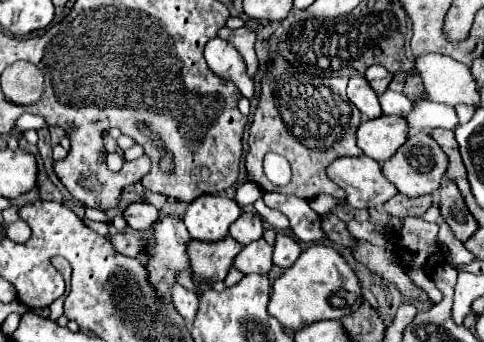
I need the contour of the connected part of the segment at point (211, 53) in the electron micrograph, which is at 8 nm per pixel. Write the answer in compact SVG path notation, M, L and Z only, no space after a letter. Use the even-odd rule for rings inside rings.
M219 37L211 39L205 45L205 61L217 77L235 83L243 97L247 97L247 99L253 97L253 93L255 93L253 81L251 81L251 77L247 77L243 57L239 57L239 53L235 51L235 47L231 43L227 43Z

